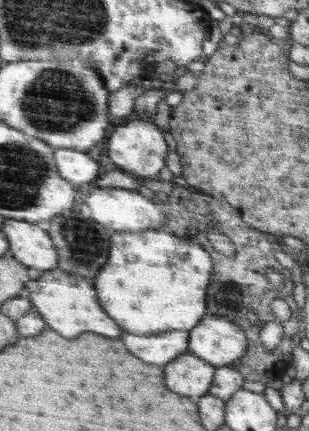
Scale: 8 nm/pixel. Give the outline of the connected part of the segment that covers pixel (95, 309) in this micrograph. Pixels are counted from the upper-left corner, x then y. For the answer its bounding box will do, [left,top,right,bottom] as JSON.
[25,267,123,338]

